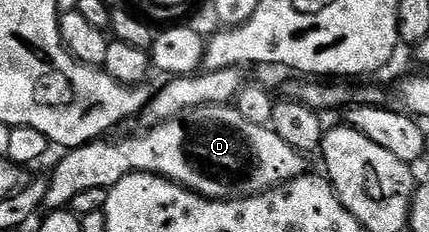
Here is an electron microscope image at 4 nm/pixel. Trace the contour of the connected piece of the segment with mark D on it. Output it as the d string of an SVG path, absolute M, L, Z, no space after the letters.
M205 105L194 107L177 119L170 119L161 125L135 135L132 139L119 139L116 143L107 141L92 141L84 147L73 147L55 167L55 172L47 179L46 206L51 209L66 208L79 193L89 189L110 189L117 185L126 175L134 171L148 171L166 179L179 183L203 195L207 199L244 199L268 191L270 187L278 187L280 183L287 183L298 175L304 174L305 157L293 145L285 145L277 133L271 131L270 126L253 125L253 121L245 121L241 113L233 105Z

